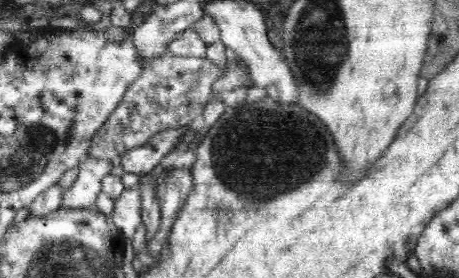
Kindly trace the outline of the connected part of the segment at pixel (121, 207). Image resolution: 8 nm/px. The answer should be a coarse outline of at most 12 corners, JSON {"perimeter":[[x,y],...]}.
{"perimeter":[[141,185],[126,188],[109,215],[123,237],[142,224]]}

